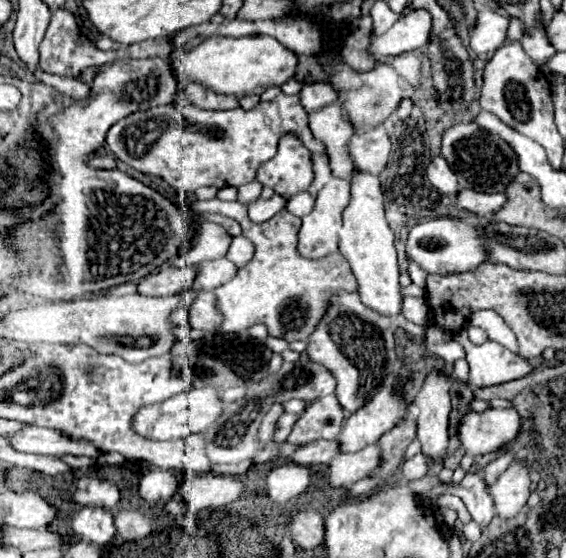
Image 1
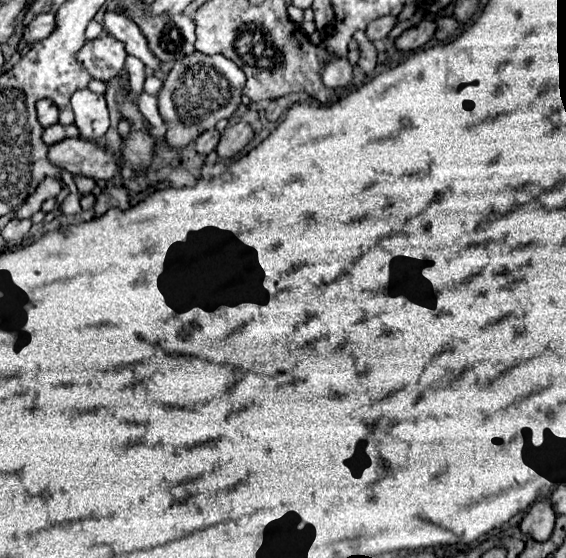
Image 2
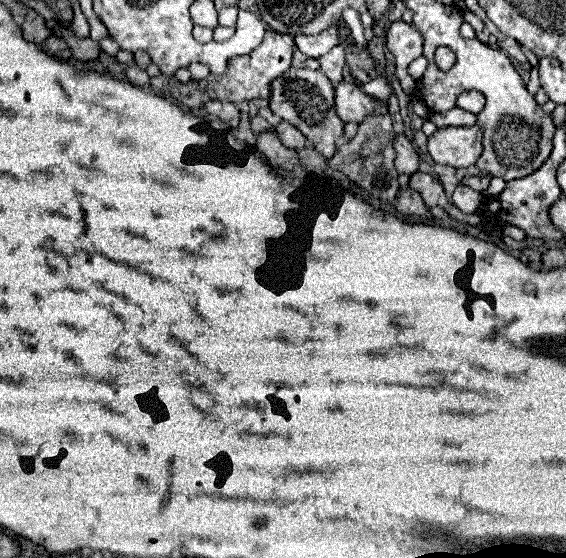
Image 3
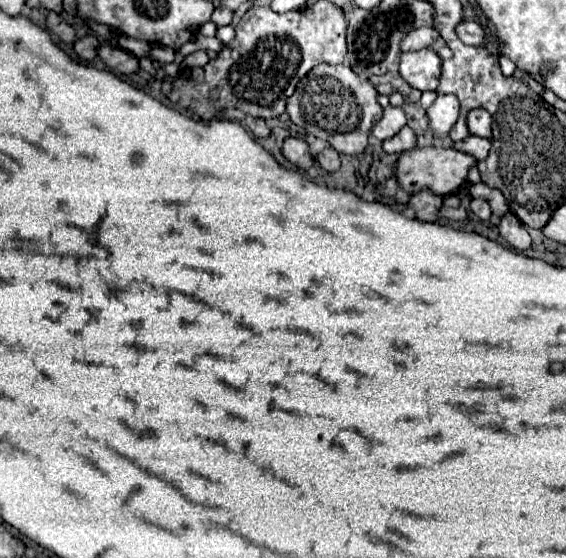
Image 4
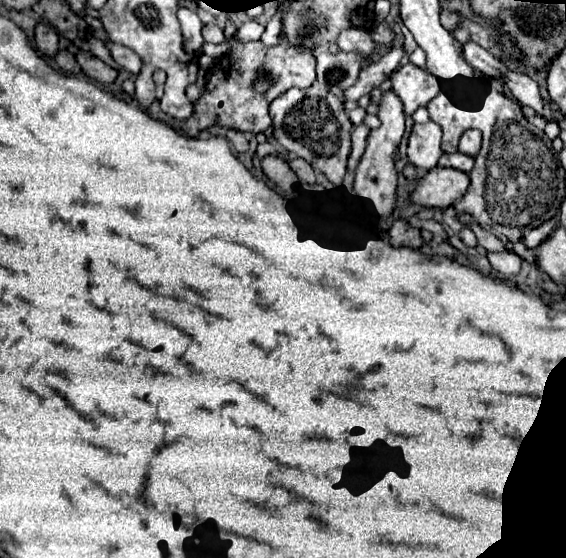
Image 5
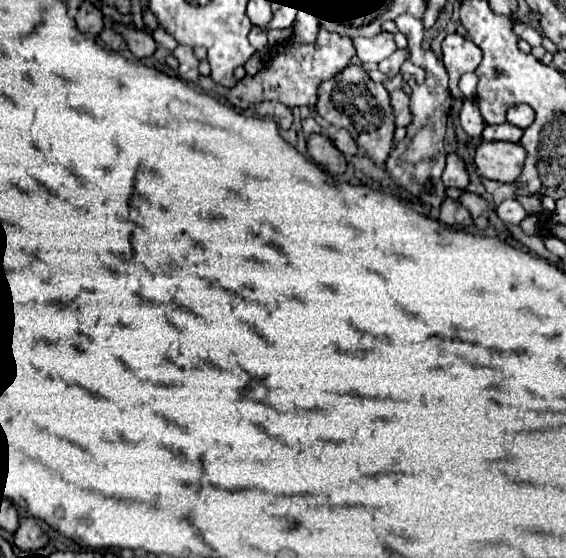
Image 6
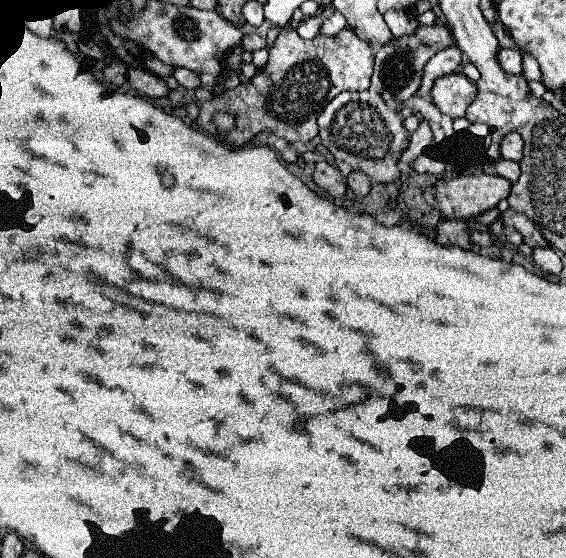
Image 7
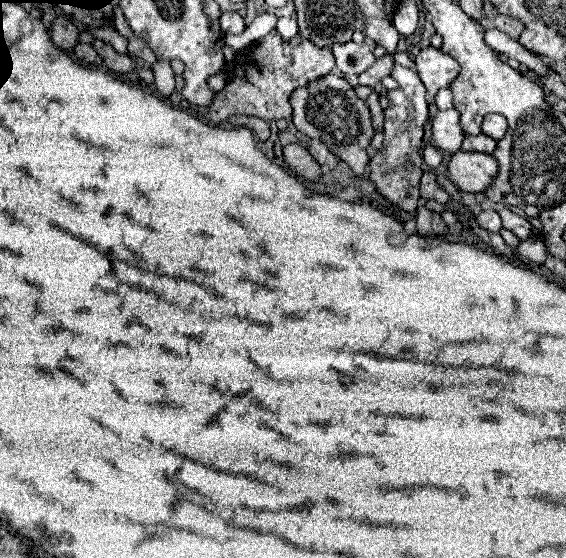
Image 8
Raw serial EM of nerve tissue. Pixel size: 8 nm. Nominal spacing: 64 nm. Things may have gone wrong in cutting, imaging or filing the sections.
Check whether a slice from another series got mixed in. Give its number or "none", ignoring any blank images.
1

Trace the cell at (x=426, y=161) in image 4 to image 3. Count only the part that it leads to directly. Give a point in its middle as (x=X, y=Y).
(x=451, y=147)

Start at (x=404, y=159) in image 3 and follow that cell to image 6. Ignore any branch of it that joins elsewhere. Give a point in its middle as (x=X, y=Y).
(x=456, y=175)

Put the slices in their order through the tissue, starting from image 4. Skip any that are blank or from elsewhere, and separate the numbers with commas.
4, 7, 2, 5, 8, 6, 3

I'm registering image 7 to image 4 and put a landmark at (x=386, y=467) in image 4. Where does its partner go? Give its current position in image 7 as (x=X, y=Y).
(x=415, y=491)

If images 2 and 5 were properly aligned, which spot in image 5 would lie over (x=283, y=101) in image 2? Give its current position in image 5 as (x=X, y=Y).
(x=230, y=133)

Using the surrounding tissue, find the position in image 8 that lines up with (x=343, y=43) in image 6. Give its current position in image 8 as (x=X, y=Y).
(x=319, y=57)

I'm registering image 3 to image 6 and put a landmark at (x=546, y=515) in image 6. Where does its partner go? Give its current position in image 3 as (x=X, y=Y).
(x=515, y=497)

